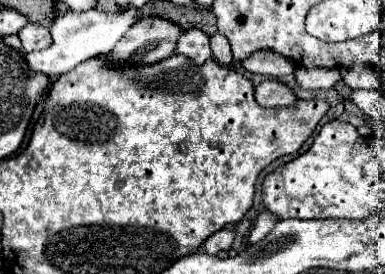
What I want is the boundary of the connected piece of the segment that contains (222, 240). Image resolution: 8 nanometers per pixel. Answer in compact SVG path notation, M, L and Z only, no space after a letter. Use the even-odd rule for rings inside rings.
M223 228L223 230L215 232L213 236L209 236L209 238L205 240L205 252L217 254L219 250L229 250L231 244L233 244L233 238L235 238L233 230L231 230L231 228Z

